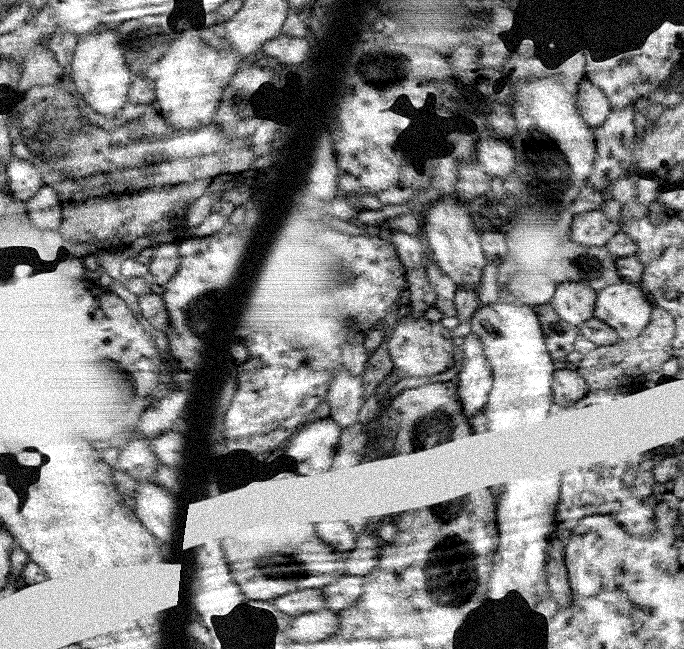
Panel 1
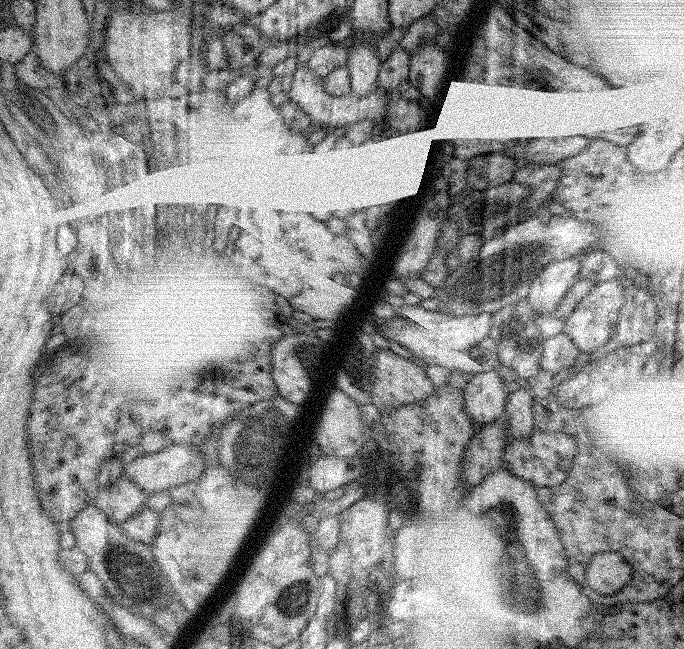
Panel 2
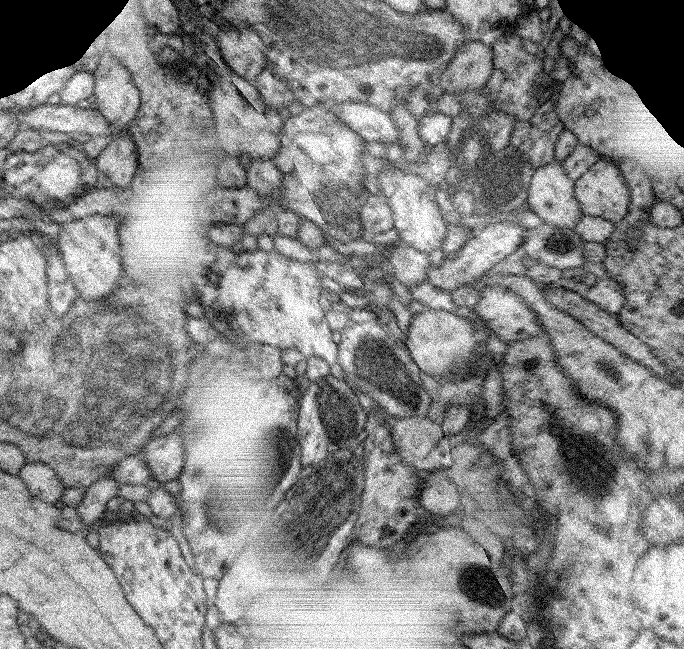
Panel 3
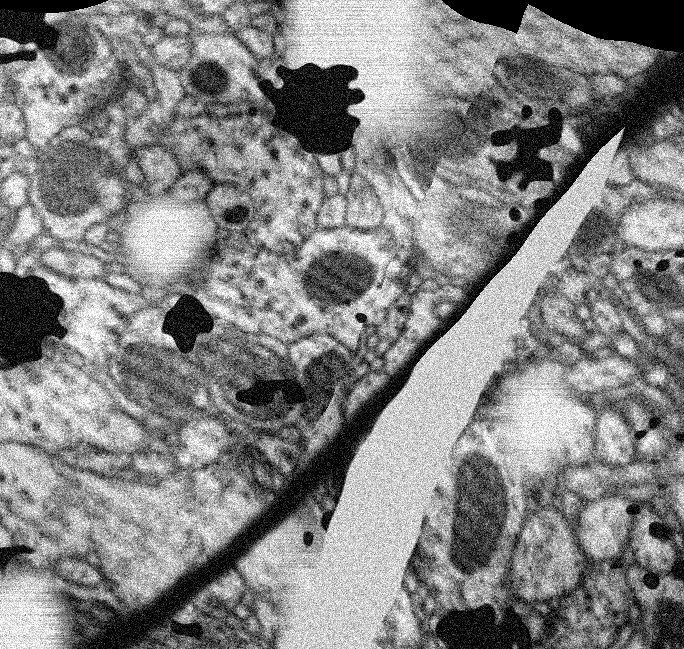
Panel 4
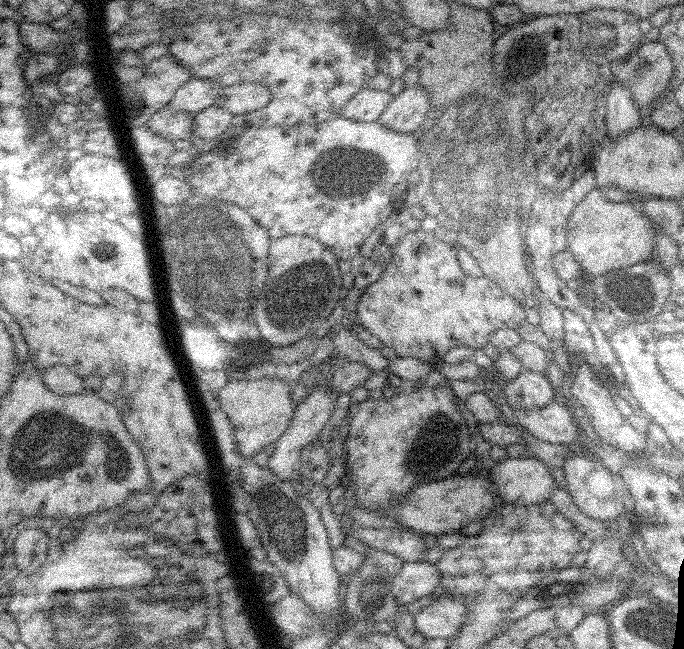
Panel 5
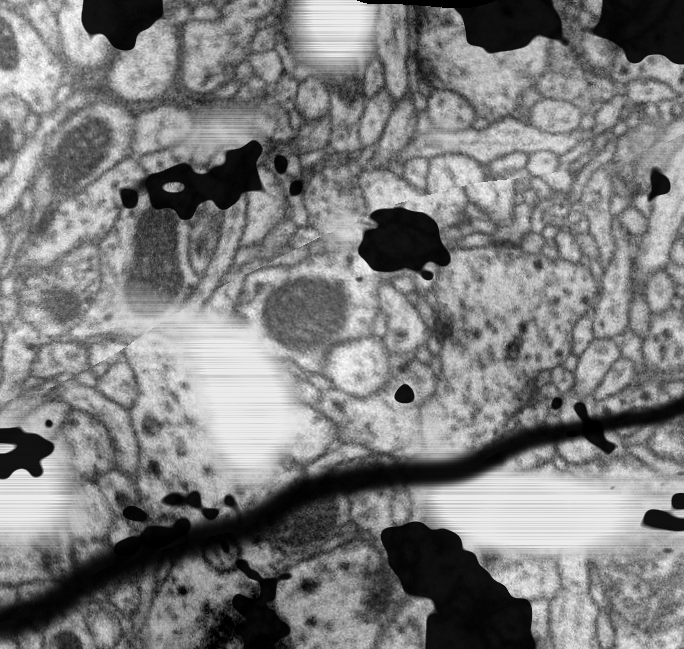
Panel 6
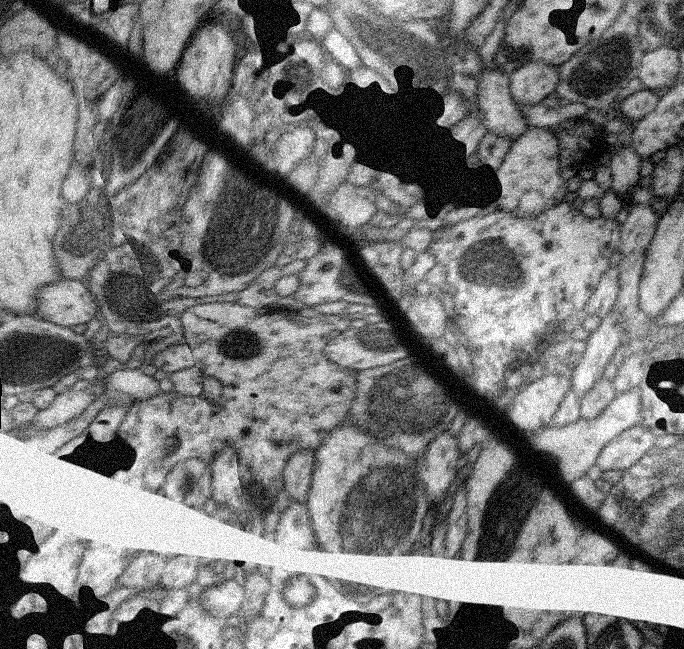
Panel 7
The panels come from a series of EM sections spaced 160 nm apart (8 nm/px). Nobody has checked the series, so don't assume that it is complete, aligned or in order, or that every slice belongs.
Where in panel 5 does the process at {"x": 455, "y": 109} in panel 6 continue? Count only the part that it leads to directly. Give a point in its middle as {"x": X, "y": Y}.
{"x": 596, "y": 493}

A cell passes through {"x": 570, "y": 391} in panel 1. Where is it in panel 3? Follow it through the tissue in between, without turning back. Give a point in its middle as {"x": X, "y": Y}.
{"x": 607, "y": 293}

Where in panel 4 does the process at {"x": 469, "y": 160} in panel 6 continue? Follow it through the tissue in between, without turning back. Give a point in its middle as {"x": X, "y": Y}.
{"x": 550, "y": 558}

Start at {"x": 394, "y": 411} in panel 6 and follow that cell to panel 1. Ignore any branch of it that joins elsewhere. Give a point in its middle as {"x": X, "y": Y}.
{"x": 424, "y": 346}

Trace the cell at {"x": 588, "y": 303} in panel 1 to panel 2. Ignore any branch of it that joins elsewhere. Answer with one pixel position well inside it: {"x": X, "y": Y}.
{"x": 558, "y": 279}

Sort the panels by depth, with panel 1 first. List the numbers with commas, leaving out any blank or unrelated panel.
1, 3, 2, 5, 4, 7, 6

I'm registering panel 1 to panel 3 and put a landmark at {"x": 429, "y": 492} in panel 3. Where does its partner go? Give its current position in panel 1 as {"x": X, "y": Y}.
{"x": 310, "y": 424}

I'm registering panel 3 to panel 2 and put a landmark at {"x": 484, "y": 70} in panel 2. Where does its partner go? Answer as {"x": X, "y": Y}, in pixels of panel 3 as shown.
{"x": 409, "y": 72}

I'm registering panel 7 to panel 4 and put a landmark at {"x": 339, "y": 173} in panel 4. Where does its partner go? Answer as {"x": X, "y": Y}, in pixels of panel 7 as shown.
{"x": 159, "y": 377}

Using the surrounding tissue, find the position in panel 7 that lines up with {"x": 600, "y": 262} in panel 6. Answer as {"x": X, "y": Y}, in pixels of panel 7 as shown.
{"x": 642, "y": 207}

